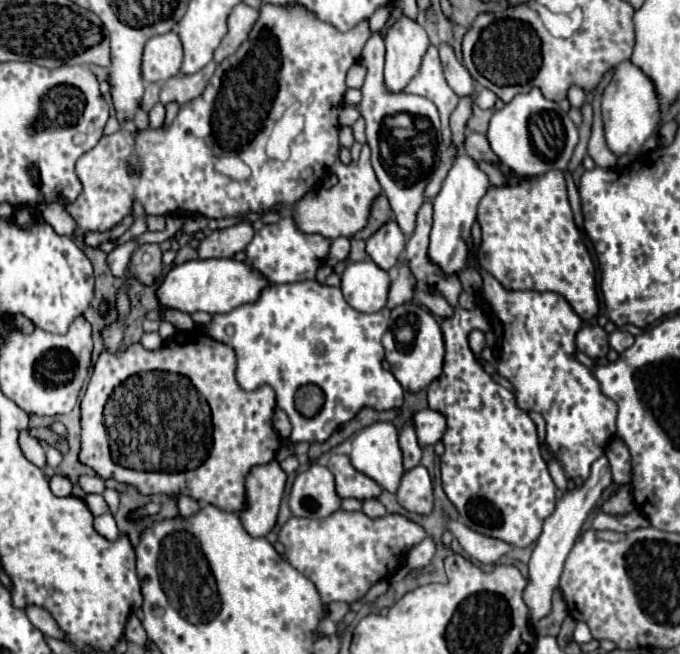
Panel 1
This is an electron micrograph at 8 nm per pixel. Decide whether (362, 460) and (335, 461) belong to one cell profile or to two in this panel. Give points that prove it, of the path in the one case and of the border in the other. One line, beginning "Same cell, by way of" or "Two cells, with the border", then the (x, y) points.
Two cells, with the border (348, 453), (353, 467), (377, 481), (384, 490)

